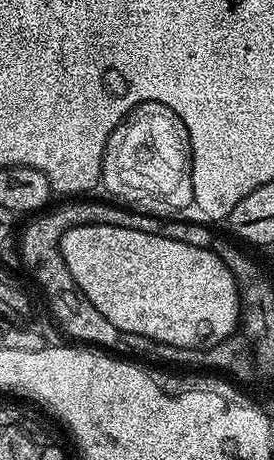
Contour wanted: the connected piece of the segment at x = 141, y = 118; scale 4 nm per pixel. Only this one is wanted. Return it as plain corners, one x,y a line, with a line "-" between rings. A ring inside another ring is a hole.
164,103
140,105
137,115
107,140
100,183
110,199
136,210
190,209
194,205
191,143
181,118

